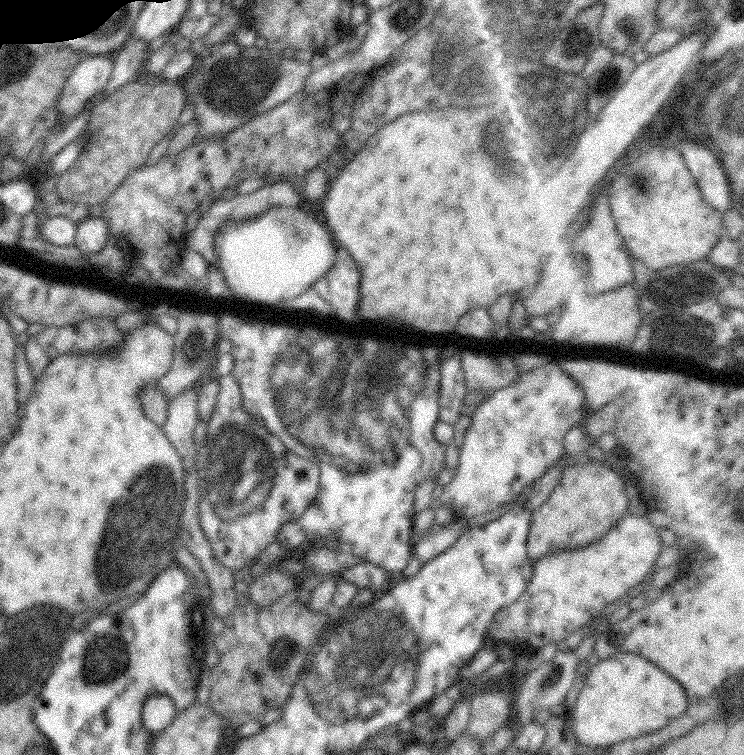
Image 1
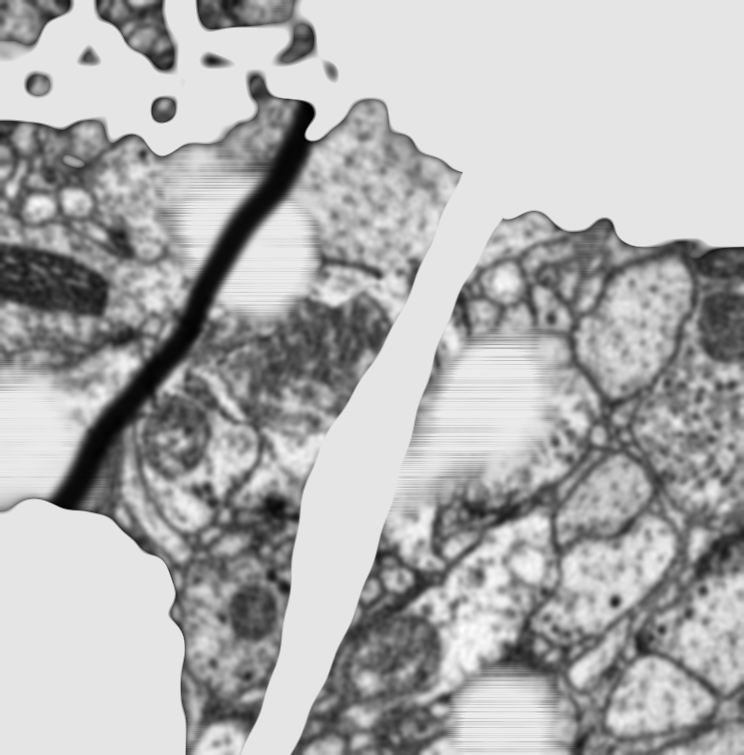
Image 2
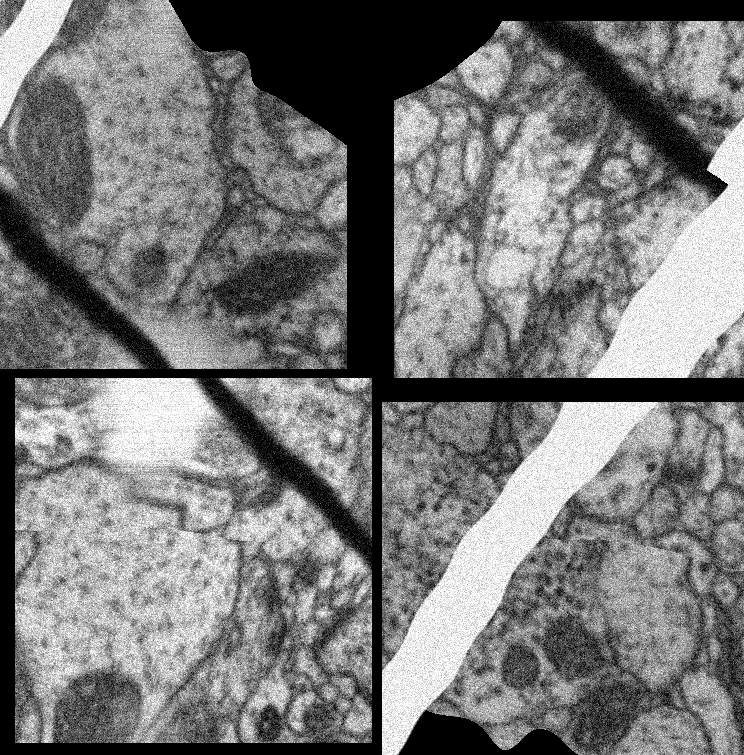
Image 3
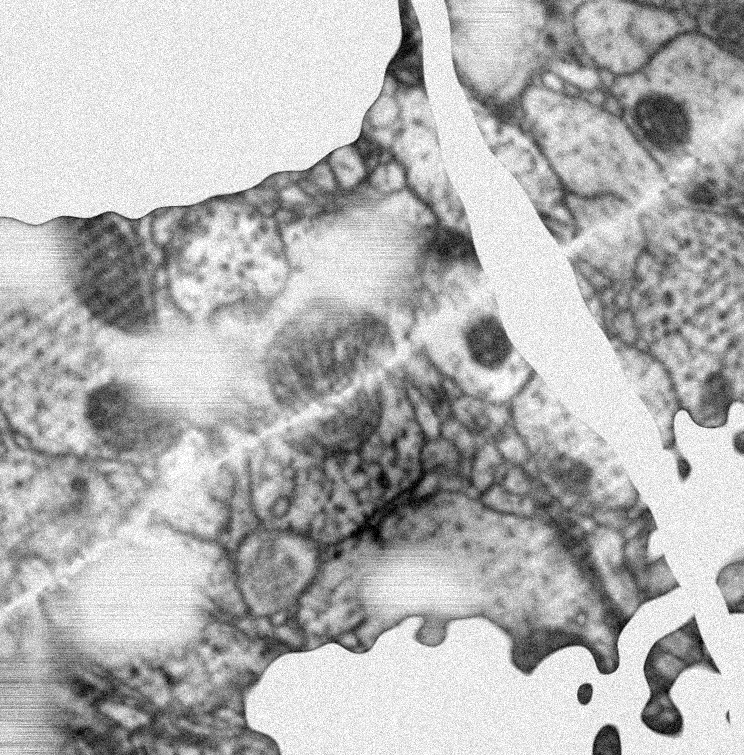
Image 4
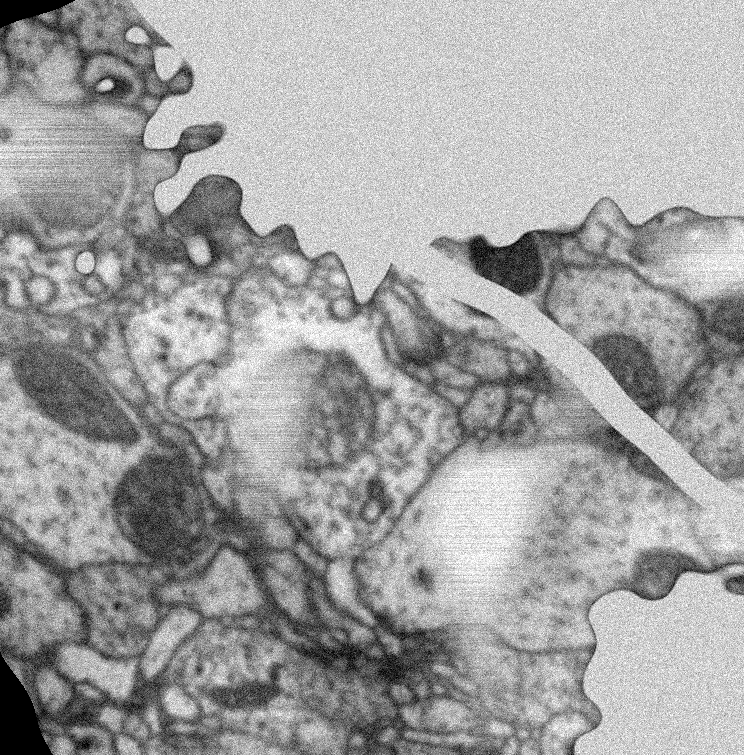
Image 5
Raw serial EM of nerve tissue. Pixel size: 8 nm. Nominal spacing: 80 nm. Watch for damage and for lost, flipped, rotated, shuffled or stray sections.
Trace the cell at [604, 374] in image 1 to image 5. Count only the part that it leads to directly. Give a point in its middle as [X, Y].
[640, 344]

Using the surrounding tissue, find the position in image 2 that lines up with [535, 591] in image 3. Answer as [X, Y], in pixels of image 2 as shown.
[724, 393]

